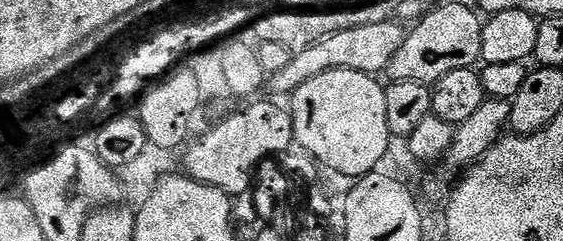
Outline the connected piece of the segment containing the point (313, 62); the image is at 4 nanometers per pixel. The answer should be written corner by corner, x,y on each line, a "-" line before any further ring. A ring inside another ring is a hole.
391,18
372,26
356,26
352,30
340,30
336,34
320,38
320,42
293,53
288,66
269,77
268,88
274,92
292,94
300,86
304,86
304,82
316,78
316,74
324,74
337,68
356,70
377,77
378,72
385,73
389,69
392,58
396,56
396,50
400,50
404,42
407,29
401,26
403,27
397,19

